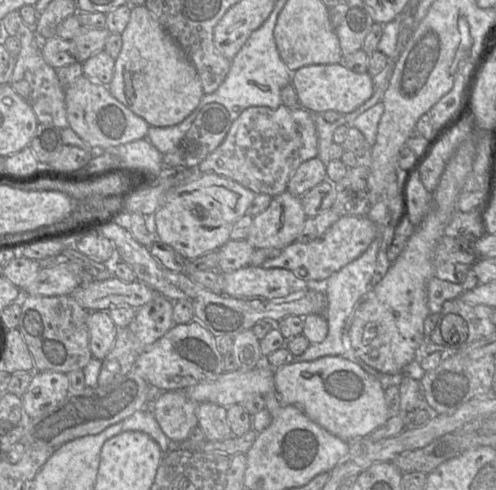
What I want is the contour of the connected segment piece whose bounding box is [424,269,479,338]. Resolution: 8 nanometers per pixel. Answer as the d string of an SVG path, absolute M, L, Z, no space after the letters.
M472 269L468 271L464 282L460 284L441 280L435 276L427 283L427 306L430 311L424 320L425 338L429 337L434 329L442 305L445 301L460 297L466 291L472 290L479 284L476 274Z

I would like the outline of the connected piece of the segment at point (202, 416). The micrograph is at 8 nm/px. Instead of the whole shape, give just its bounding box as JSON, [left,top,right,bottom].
[197,404,234,441]

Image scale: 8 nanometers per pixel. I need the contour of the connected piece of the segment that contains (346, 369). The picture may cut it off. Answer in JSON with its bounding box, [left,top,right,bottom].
[274,356,390,442]

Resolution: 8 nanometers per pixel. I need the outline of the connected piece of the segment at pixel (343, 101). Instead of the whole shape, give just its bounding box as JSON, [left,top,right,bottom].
[292,63,373,114]

